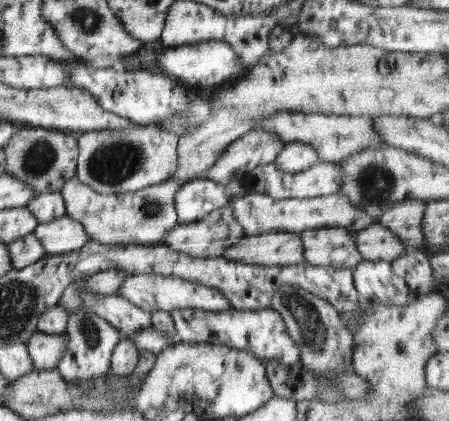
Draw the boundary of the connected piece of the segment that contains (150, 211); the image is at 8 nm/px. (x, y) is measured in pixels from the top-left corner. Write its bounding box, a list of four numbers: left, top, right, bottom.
[60,176,185,245]

